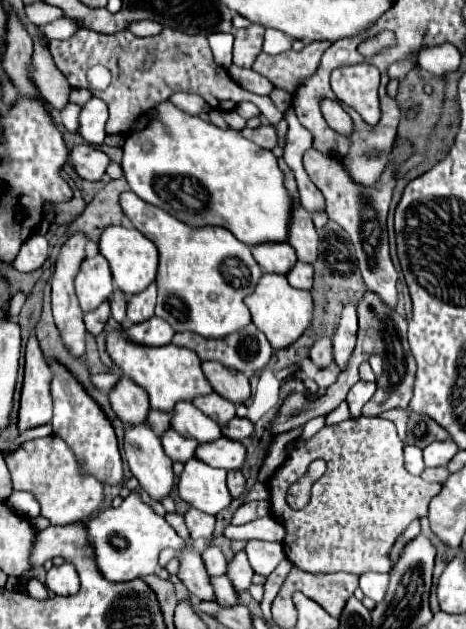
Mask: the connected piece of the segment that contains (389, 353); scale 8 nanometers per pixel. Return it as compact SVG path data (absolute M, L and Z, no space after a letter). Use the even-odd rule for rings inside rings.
M367 291L361 301L357 303L357 315L359 315L359 349L381 353L383 357L383 375L377 379L377 391L375 395L365 403L365 417L377 417L381 411L381 399L395 399L395 407L407 409L409 395L413 391L415 381L415 361L409 353L407 345L407 321L387 303L381 301L381 297L373 291ZM401 399L401 403L397 403Z

